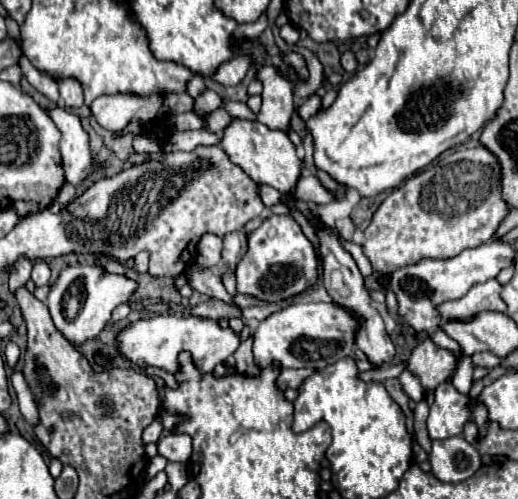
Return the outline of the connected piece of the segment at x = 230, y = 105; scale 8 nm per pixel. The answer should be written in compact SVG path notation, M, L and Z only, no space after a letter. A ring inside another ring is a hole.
M224 100L224 110L230 114L230 116L238 116L238 118L248 118L248 120L254 120L256 114L244 104L244 102L232 102L232 100Z

